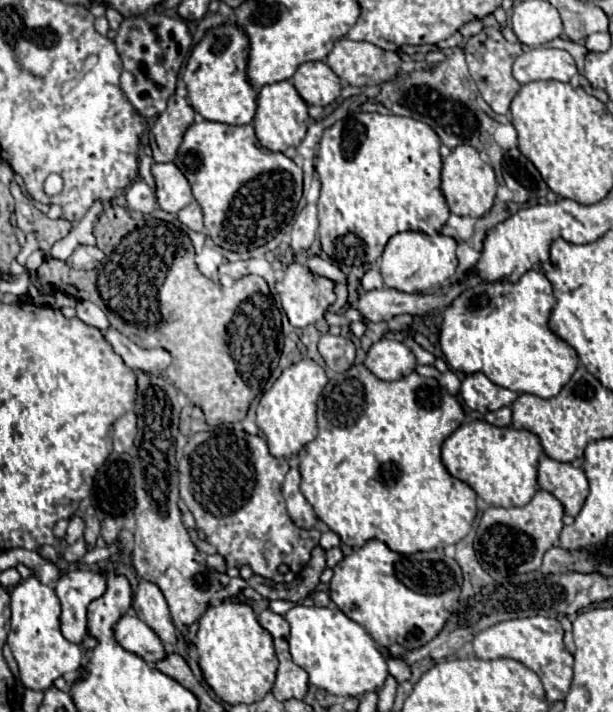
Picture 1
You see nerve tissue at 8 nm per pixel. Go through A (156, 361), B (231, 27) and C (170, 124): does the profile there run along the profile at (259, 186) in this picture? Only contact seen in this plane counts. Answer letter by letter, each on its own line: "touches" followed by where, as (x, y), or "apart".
A: apart
B: touches (218, 121)
C: touches (182, 137)

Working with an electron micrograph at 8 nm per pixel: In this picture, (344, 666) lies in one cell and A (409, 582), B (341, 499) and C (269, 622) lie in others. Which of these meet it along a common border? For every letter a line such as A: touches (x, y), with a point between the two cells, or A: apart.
A: touches (358, 625)
B: apart
C: touches (289, 626)

